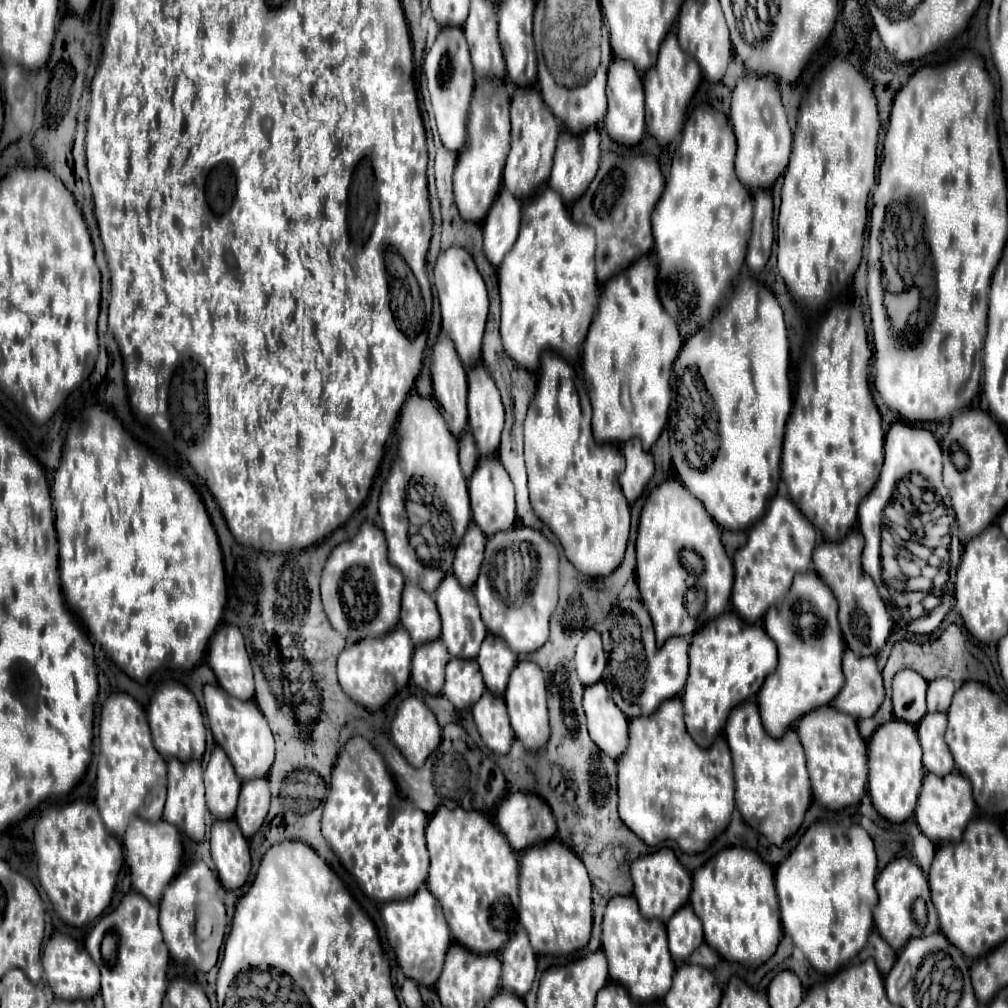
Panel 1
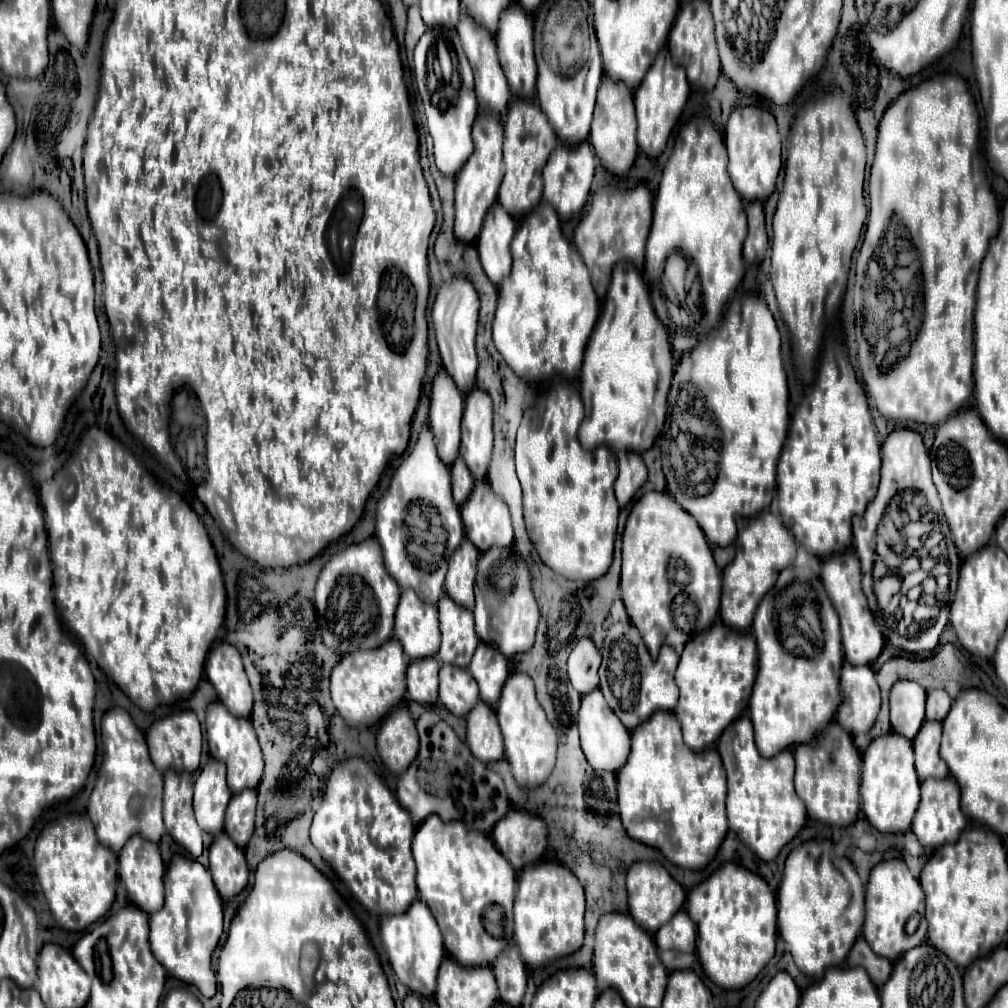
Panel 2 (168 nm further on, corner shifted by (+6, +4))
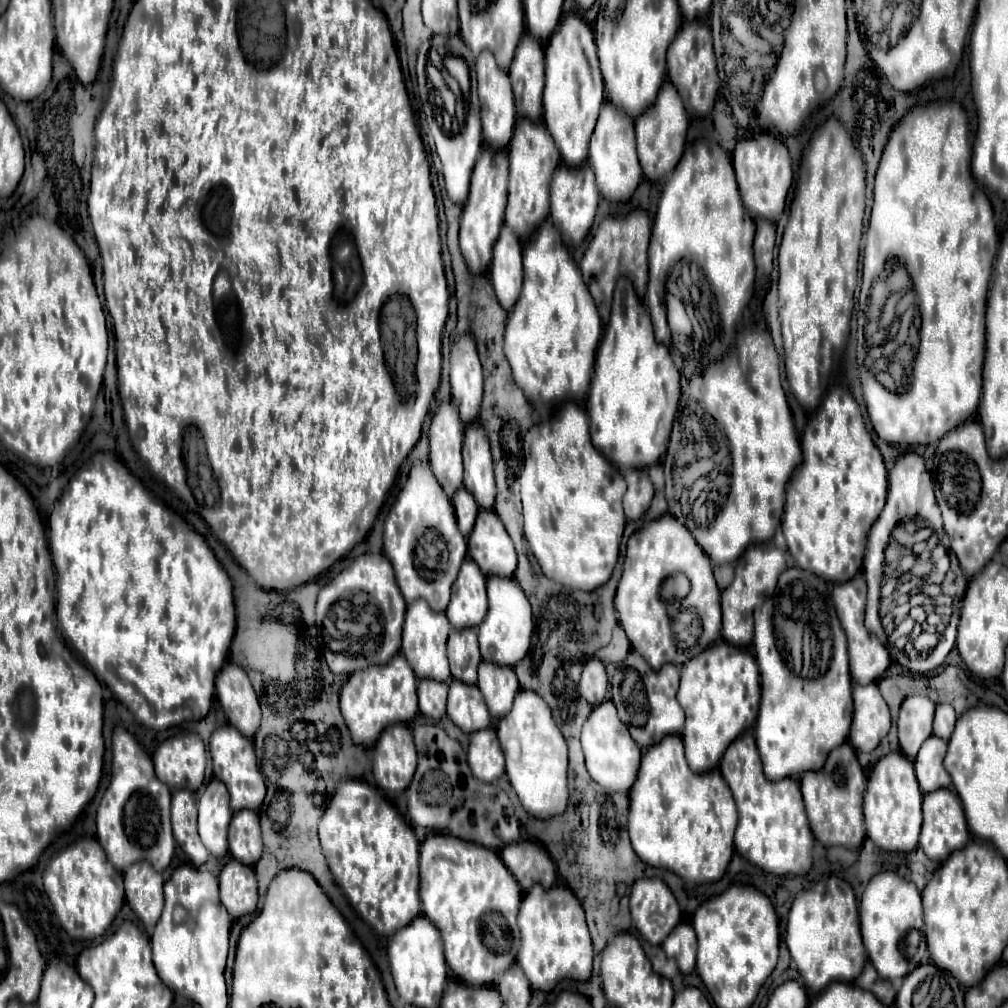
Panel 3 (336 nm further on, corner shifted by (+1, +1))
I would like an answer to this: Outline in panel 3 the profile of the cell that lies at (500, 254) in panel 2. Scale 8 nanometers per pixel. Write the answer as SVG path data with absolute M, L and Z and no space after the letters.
M507 226L501 228L501 234L493 246L489 278L501 306L505 310L511 310L511 304L515 304L515 300L519 298L519 288L523 284L523 266L521 266L521 240Z

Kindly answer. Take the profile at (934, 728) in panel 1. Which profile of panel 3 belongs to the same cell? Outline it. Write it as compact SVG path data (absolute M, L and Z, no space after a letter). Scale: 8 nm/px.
M929 736L923 742L923 748L915 756L915 774L921 786L921 792L933 792L935 788L949 788L951 776L943 768L943 756L947 752L947 742L939 736Z

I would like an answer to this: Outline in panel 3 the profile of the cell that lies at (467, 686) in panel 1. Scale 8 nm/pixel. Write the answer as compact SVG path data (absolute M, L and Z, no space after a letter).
M455 678L449 680L447 714L463 732L475 732L491 724L487 704L479 688L475 684L463 684Z

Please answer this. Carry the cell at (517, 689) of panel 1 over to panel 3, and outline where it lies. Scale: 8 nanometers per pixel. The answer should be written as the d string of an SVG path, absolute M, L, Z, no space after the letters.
M519 690L515 704L497 724L499 744L507 760L507 776L523 808L537 818L559 814L567 806L567 744L545 700L531 690Z

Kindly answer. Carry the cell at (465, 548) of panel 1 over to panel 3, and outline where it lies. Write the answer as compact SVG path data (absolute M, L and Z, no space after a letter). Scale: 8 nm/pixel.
M465 558L459 576L451 588L451 602L445 610L451 626L467 628L477 626L487 614L487 594L485 594L485 574L475 564L475 560Z

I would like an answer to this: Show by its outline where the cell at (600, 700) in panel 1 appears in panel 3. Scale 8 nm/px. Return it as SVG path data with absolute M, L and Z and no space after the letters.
M605 700L605 702L593 706L587 722L583 724L581 746L585 752L589 776L593 780L597 778L599 786L603 786L609 792L627 792L631 788L631 784L635 782L635 776L637 776L641 750L635 744L635 740L631 740L627 726L619 720L617 710L611 700Z

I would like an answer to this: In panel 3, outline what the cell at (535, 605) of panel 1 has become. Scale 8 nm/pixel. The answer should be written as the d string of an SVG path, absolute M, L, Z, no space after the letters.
M489 576L487 578L487 596L489 596L489 612L485 620L477 626L479 646L483 660L491 660L495 664L515 666L529 650L531 634L533 634L533 610L531 604L513 576Z

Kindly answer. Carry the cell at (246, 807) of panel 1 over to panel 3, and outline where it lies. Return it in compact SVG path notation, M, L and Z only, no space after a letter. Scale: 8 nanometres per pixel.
M239 810L233 814L229 828L229 852L239 862L253 866L261 852L261 830L259 830L259 814L255 810Z

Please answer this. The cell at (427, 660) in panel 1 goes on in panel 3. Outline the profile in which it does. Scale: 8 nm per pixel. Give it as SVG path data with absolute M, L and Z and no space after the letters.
M421 678L417 686L419 696L419 710L427 718L439 720L445 714L447 702L447 682L437 682L431 678Z

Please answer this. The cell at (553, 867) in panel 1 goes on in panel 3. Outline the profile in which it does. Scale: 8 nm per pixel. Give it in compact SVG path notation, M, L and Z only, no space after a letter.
M535 884L521 900L517 922L521 930L517 964L523 968L535 990L547 992L565 976L575 980L587 980L591 976L591 936L585 922L585 910L573 890L563 886L543 888L541 884Z

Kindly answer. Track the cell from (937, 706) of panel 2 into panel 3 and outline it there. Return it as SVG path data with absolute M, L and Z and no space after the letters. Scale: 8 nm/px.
M939 704L937 710L935 710L935 722L933 722L933 728L935 728L935 736L943 738L943 740L949 740L953 728L955 728L955 722L957 722L957 714L953 710L951 704Z

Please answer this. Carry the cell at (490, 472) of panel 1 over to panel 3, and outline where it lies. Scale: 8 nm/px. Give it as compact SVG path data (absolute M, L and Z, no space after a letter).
M493 510L477 514L473 532L469 534L469 556L485 576L511 576L515 572L517 554L513 542Z

